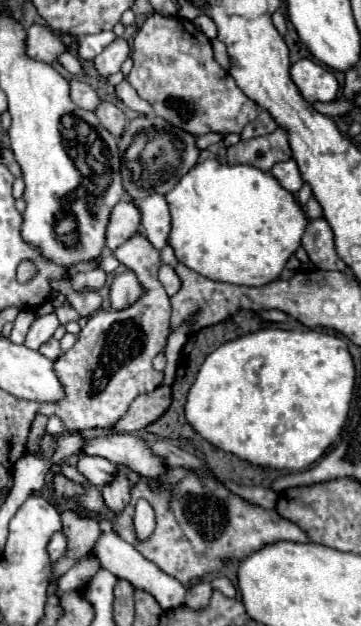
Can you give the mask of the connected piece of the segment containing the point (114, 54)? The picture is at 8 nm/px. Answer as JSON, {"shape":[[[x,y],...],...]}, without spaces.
{"shape":[[[117,38],[115,42],[111,42],[111,46],[107,46],[97,58],[95,58],[95,68],[99,70],[101,76],[109,76],[119,72],[121,64],[127,60],[127,56],[131,54],[131,48],[127,44],[125,38]]]}

